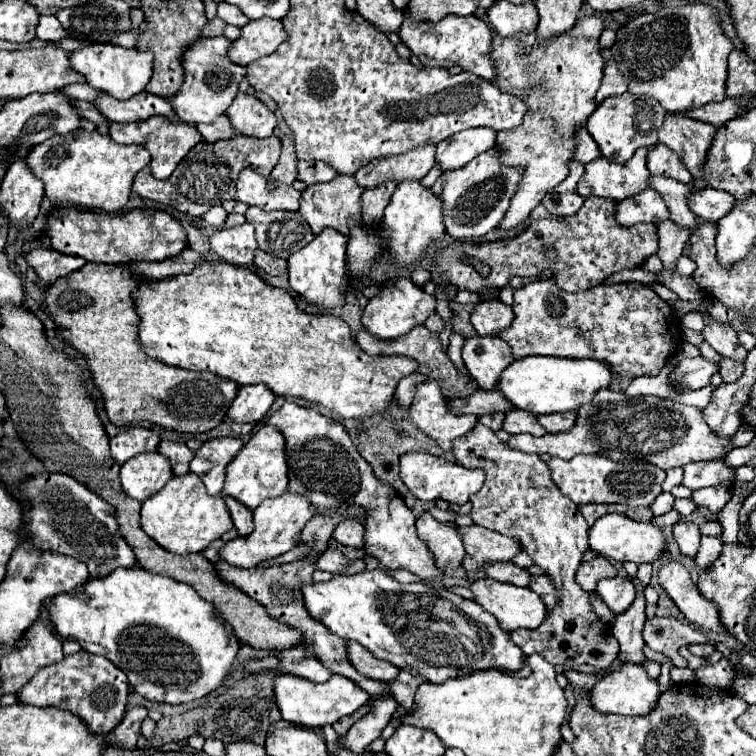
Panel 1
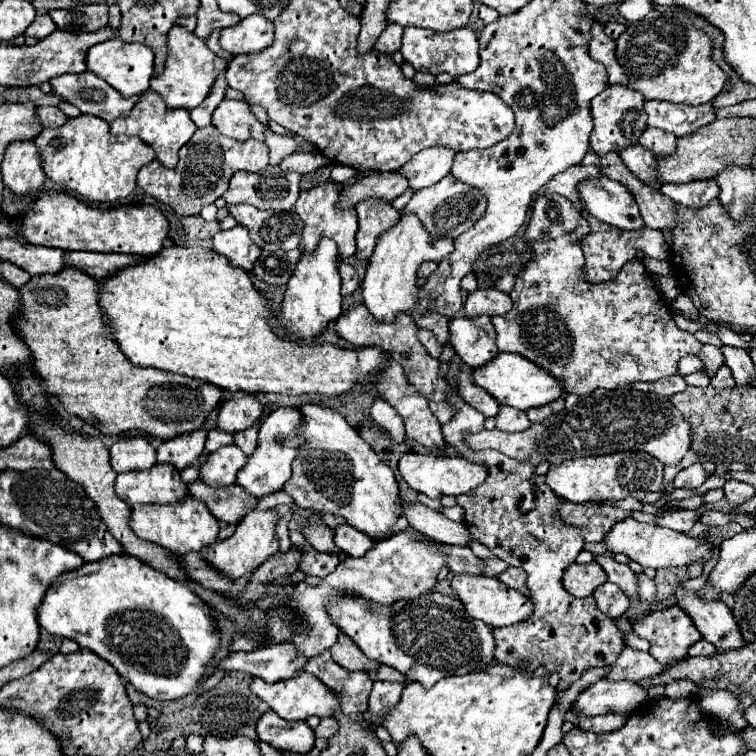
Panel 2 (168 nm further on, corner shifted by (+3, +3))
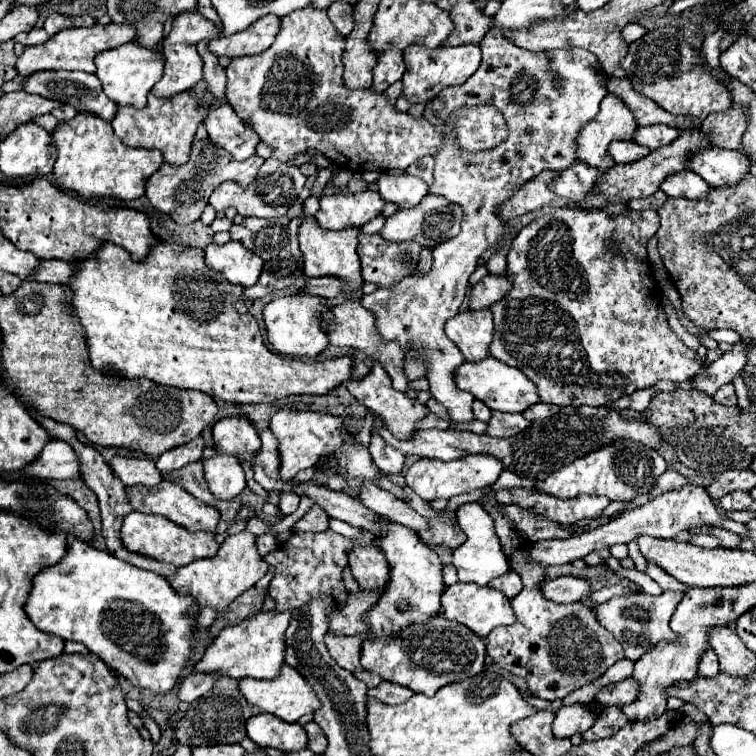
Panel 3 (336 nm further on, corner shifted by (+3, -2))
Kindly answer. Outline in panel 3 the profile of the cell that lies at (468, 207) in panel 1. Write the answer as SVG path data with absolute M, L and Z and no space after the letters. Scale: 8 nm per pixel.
M428 194L420 206L412 208L412 210L398 210L396 214L392 214L386 224L380 230L380 236L386 238L388 242L406 242L406 240L414 240L420 246L426 248L434 248L440 242L450 240L452 236L456 236L460 232L460 224L462 224L462 210L460 206L450 204L446 198L434 198L432 194Z

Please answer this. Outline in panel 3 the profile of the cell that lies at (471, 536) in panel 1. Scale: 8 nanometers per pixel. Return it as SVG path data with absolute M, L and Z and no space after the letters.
M364 482L364 486L360 486L358 500L366 508L370 508L372 512L376 512L376 514L380 514L392 522L404 524L416 532L420 532L422 528L428 526L424 516L420 516L416 510L412 510L402 500L398 500L394 494L378 488L374 482Z

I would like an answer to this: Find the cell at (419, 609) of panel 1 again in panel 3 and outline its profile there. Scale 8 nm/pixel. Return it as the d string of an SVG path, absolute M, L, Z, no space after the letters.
M442 614L430 618L428 624L412 624L400 632L400 638L392 638L390 644L368 642L362 646L362 668L378 674L382 680L406 686L414 692L432 696L444 684L472 678L484 670L486 646L476 634L458 622L448 622Z

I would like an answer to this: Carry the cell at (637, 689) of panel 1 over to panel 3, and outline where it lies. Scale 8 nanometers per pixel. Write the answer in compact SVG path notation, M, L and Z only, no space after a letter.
M582 704L562 706L556 712L556 720L552 724L554 738L572 738L574 734L584 734L594 724L590 710L584 710Z

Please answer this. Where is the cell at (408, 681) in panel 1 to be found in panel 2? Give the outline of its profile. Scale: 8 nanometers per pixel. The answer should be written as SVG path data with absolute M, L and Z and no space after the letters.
M382 665L376 673L372 671L372 673L368 673L368 675L370 675L372 681L394 681L394 683L406 683L404 675L402 675L400 671L396 671L396 669L388 667L388 665Z

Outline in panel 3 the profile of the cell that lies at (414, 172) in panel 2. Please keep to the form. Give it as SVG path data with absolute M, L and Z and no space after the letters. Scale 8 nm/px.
M384 172L378 178L378 190L380 190L380 196L384 202L398 204L400 208L414 208L426 196L428 186L424 180L420 180L412 174L390 176Z

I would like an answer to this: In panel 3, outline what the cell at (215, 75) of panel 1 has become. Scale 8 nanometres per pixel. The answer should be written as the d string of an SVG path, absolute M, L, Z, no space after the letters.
M192 10L192 12L178 14L172 22L172 30L170 30L168 38L162 42L166 66L164 66L164 76L160 82L154 84L152 94L166 98L166 96L174 96L174 94L180 94L184 90L190 90L196 82L200 82L202 80L202 58L198 56L196 46L200 40L208 40L208 38L214 38L218 34L220 34L220 28L214 22L206 20L200 12Z

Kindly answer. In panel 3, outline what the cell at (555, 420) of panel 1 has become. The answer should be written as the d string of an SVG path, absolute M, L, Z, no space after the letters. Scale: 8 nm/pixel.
M538 402L538 404L530 406L528 410L524 410L522 414L524 414L524 418L528 418L530 422L534 422L534 420L544 420L544 418L550 418L550 416L554 416L558 410L560 410L558 406L552 406L552 404L542 404L542 402Z

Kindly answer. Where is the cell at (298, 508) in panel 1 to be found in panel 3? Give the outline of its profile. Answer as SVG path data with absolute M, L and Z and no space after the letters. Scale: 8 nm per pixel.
M242 530L238 534L228 536L222 544L220 550L214 558L204 558L200 562L192 562L184 568L178 568L174 572L172 578L168 578L168 582L172 582L172 588L178 594L188 594L194 598L196 606L204 608L210 606L214 610L224 610L234 598L238 598L240 594L244 594L248 588L252 588L266 572L268 572L268 564L262 560L262 556L256 550L256 538L254 534Z

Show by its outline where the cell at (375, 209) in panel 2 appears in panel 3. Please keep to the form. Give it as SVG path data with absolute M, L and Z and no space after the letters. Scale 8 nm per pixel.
M360 234L358 236L358 256L362 262L362 276L366 282L374 282L378 288L388 288L398 284L402 278L416 272L418 256L422 246L416 242L388 242L380 238L380 234Z

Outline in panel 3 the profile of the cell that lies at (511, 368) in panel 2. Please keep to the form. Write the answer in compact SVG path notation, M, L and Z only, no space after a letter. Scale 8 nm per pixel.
M488 356L480 362L464 362L454 370L454 380L460 390L470 392L476 400L484 402L490 410L500 410L500 412L524 412L528 406L536 404L540 398L536 394L536 386L520 374L520 370Z

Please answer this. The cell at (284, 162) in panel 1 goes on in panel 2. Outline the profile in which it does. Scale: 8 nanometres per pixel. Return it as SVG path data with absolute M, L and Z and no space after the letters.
M292 153L288 157L284 157L278 167L282 171L296 171L300 175L304 173L312 173L320 167L326 167L330 161L326 161L320 153Z

